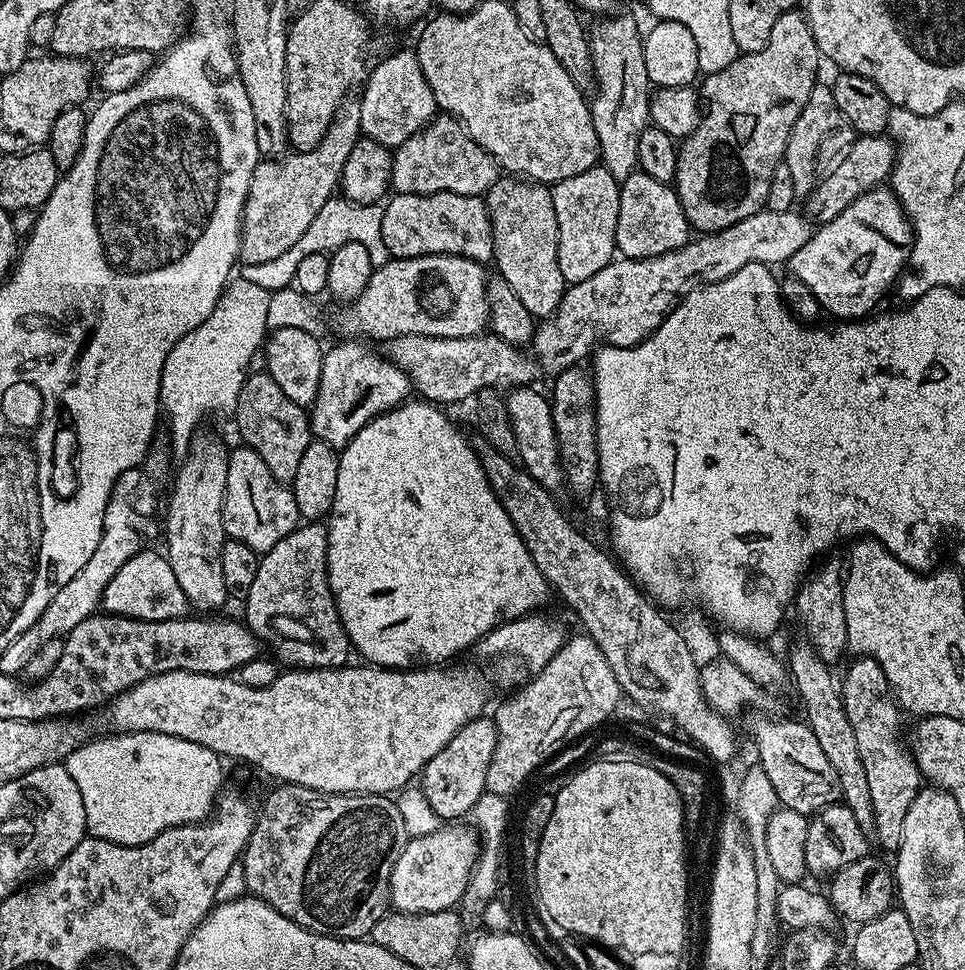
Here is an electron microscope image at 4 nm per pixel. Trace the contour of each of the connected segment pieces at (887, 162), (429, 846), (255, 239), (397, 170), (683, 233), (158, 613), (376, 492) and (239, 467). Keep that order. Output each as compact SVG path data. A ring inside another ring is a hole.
M857 135L851 150L820 179L818 186L806 198L808 219L817 225L830 222L838 218L838 214L842 214L842 210L846 210L850 202L854 202L872 188L881 187L891 177L896 163L896 150L897 145L887 135Z
M448 822L439 827L436 832L426 834L425 836L413 836L408 841L406 850L402 850L402 854L398 854L398 862L394 862L394 870L390 874L390 901L391 907L397 912L447 912L455 909L457 905L463 901L464 891L468 885L468 881L472 878L472 869L476 866L476 860L480 857L480 838L475 827L464 825L464 822Z
M349 98L338 106L322 142L318 142L318 146L314 146L314 150L288 154L283 158L261 159L260 163L256 165L256 176L250 182L250 190L244 203L244 222L240 226L239 259L244 264L270 262L270 258L278 258L278 254L290 250L290 246L294 246L294 242L298 242L298 238L302 238L302 234L306 234L306 230L310 226L310 222L314 222L318 210L322 210L322 206L326 206L326 202L333 199L346 158L350 158L350 150L354 150L357 140L361 139L361 126L360 101L356 98Z
M447 114L437 115L431 120L424 129L417 134L412 136L406 142L402 142L400 148L395 149L392 157L392 187L391 191L396 194L438 194L439 192L453 192L454 194L462 194L463 196L478 196L483 197L490 190L490 186L494 186L494 182L499 180L502 175L502 169L499 164L496 163L496 159L493 158L489 152L487 152L482 146L478 146L478 142L474 140L460 124L459 120L454 116Z
M639 170L620 181L616 251L623 259L654 258L658 254L678 250L689 239L690 225L672 184L658 182L658 178L650 178L650 174Z
M143 548L114 574L103 591L101 607L109 615L132 617L140 621L170 621L187 617L190 605L186 594L170 568L167 557L151 548Z
M412 398L390 410L385 416L374 418L340 452L338 462L338 490L334 494L334 506L328 530L328 581L334 594L334 602L346 634L352 640L352 647L365 656L369 665L389 670L415 670L421 666L440 666L451 656L464 652L476 645L485 634L499 624L516 620L537 611L536 608L550 593L550 585L544 575L534 566L526 542L518 534L510 514L498 500L476 455L473 441L460 433L460 428L447 416L443 407L423 398Z
M247 446L233 447L228 454L226 470L226 498L222 502L224 534L229 540L237 540L257 554L269 552L286 534L290 534L301 523L302 517L294 502L291 487L280 483L270 474L266 462Z

